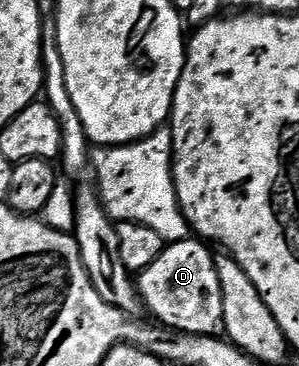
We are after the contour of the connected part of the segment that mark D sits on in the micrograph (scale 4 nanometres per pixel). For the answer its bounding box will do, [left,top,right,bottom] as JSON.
[135,238,225,336]

